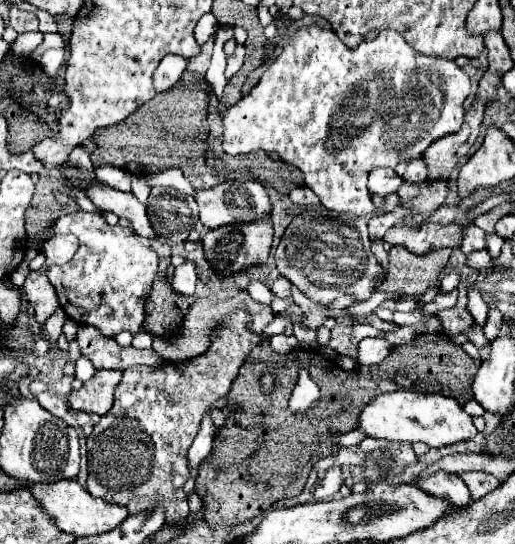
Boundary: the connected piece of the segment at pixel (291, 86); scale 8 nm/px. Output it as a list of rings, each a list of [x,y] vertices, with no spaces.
[[[309,24],[309,26],[301,26],[293,38],[287,40],[281,56],[275,60],[261,76],[257,86],[253,88],[249,94],[235,102],[233,106],[225,108],[221,114],[221,122],[223,122],[223,150],[229,156],[237,156],[237,154],[247,154],[253,150],[265,150],[265,152],[277,152],[277,156],[281,156],[281,160],[297,166],[305,176],[307,176],[307,186],[321,198],[321,204],[331,210],[331,212],[339,212],[339,214],[353,214],[353,216],[367,216],[371,214],[371,198],[367,194],[367,174],[373,168],[395,168],[399,162],[409,162],[411,158],[419,158],[423,156],[423,152],[439,138],[447,136],[447,134],[455,134],[461,124],[463,124],[463,102],[469,96],[469,76],[465,74],[463,68],[459,68],[453,60],[445,60],[445,58],[431,58],[431,56],[423,56],[417,54],[403,38],[401,34],[395,34],[393,30],[383,30],[379,32],[379,36],[371,42],[361,42],[357,50],[349,50],[337,36],[333,30],[329,28],[321,28],[317,24]]]

